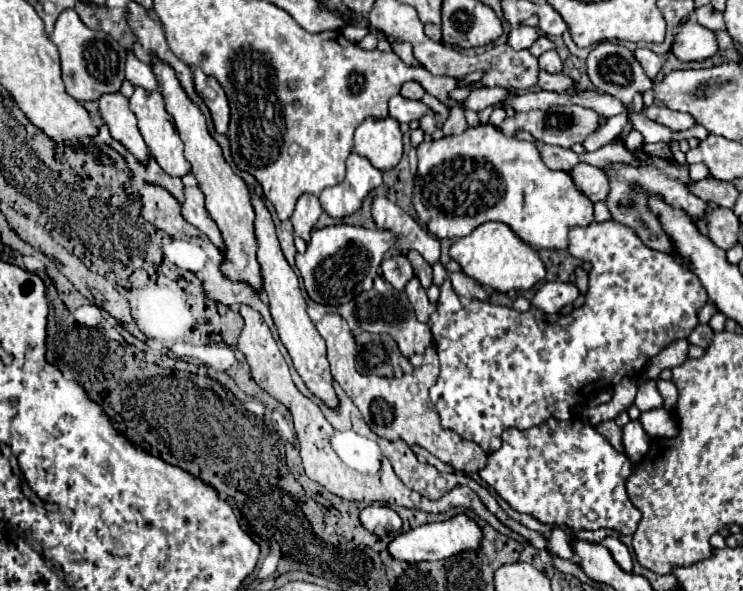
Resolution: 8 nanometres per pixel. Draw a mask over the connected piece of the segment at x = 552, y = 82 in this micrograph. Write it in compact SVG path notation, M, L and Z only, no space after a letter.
M540 70L536 86L540 90L548 90L548 92L566 92L566 90L570 90L574 86L574 82L564 74L550 74L550 72Z

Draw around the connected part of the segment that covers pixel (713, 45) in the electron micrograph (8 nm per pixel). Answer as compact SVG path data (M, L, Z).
M688 20L674 36L672 54L682 62L702 62L718 52L716 34L696 20Z

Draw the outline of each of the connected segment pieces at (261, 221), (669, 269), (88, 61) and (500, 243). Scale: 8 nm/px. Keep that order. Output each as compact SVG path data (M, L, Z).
M250 192L252 196L252 204L256 210L256 238L258 238L258 260L262 266L262 276L264 276L264 292L268 296L268 308L272 314L272 320L278 328L280 340L286 346L294 368L298 370L300 378L304 380L306 388L320 398L328 408L336 408L340 404L334 388L332 388L332 374L330 374L330 366L326 360L326 344L324 338L318 334L316 326L312 324L312 320L308 318L308 310L306 310L306 300L300 292L300 282L298 276L294 274L294 270L290 268L290 264L286 262L278 238L276 238L276 230L274 230L274 222L270 212L264 206L264 200L258 198L254 192Z
M608 220L586 228L576 226L570 230L568 238L570 254L592 264L586 302L568 316L542 316L536 308L516 312L514 308L482 300L462 304L450 280L440 286L438 304L428 320L440 362L440 378L430 388L430 400L444 428L454 430L464 440L476 442L486 454L500 448L500 434L506 428L528 430L548 418L568 420L574 414L572 410L582 404L588 394L612 388L624 376L638 378L652 356L674 340L688 338L688 332L698 324L698 308L708 302L708 294L694 272L676 262L674 256L644 248L640 238L622 224L612 224L612 220Z
M64 10L56 20L56 28L54 28L50 40L60 50L62 80L64 80L66 92L72 98L98 100L102 94L112 94L112 92L120 90L120 86L124 82L126 52L118 42L116 42L116 48L112 48L114 46L112 36L90 30L88 26L84 26L84 22L78 18L78 14L74 10Z
M486 222L480 224L472 234L458 238L450 246L450 258L456 260L466 276L476 280L480 286L488 286L496 292L528 290L546 276L546 268L532 246L522 242L506 224Z

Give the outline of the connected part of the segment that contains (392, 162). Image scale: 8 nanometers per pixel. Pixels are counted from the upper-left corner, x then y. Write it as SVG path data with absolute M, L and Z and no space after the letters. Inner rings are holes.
M368 118L354 132L354 152L368 158L378 170L392 170L402 158L402 132L392 118Z

